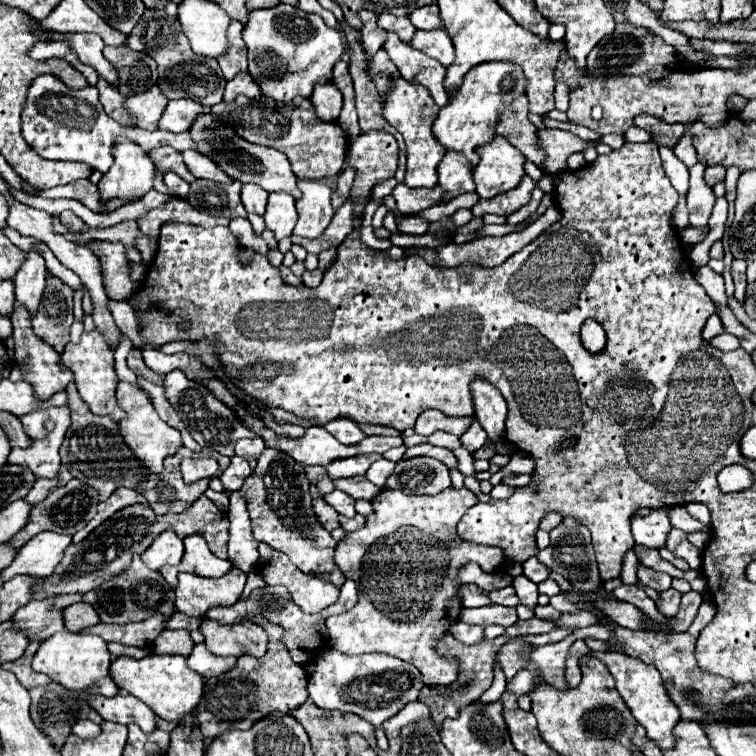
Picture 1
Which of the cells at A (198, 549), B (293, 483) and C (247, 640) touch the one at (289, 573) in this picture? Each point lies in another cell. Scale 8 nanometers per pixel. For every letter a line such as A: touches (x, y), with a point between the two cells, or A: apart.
A: apart
B: touches (297, 566)
C: apart

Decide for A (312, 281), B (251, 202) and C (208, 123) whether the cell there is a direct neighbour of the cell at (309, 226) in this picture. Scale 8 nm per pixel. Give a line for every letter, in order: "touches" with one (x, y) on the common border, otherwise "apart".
A: apart
B: apart
C: touches (299, 190)

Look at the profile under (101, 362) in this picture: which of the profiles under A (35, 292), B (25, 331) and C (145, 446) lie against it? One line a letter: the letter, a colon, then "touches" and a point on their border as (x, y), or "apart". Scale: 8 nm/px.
A: apart
B: touches (66, 368)
C: touches (118, 403)

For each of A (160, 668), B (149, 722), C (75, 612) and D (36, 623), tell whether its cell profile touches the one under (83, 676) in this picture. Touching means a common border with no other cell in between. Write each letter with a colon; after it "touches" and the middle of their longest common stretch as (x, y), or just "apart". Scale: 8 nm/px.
A: touches (111, 676)
B: touches (102, 694)
C: touches (73, 631)
D: touches (52, 634)

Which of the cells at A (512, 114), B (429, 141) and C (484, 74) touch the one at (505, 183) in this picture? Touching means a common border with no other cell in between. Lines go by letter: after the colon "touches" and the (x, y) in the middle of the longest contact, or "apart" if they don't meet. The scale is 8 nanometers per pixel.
A: touches (513, 145)
B: apart
C: touches (478, 146)

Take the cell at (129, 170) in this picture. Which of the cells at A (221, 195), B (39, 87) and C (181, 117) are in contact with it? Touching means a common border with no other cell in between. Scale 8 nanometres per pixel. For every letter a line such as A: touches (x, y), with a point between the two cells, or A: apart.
A: apart
B: touches (113, 145)
C: apart

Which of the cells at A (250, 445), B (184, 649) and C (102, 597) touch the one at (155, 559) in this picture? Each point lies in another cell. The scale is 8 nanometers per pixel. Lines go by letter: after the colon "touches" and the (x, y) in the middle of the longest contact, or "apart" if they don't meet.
A: apart
B: apart
C: touches (147, 566)

